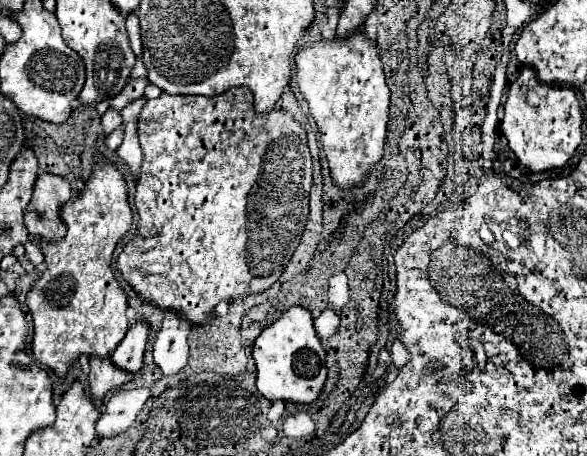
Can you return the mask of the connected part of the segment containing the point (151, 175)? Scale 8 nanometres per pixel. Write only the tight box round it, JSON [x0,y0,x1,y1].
[116,87,312,325]

